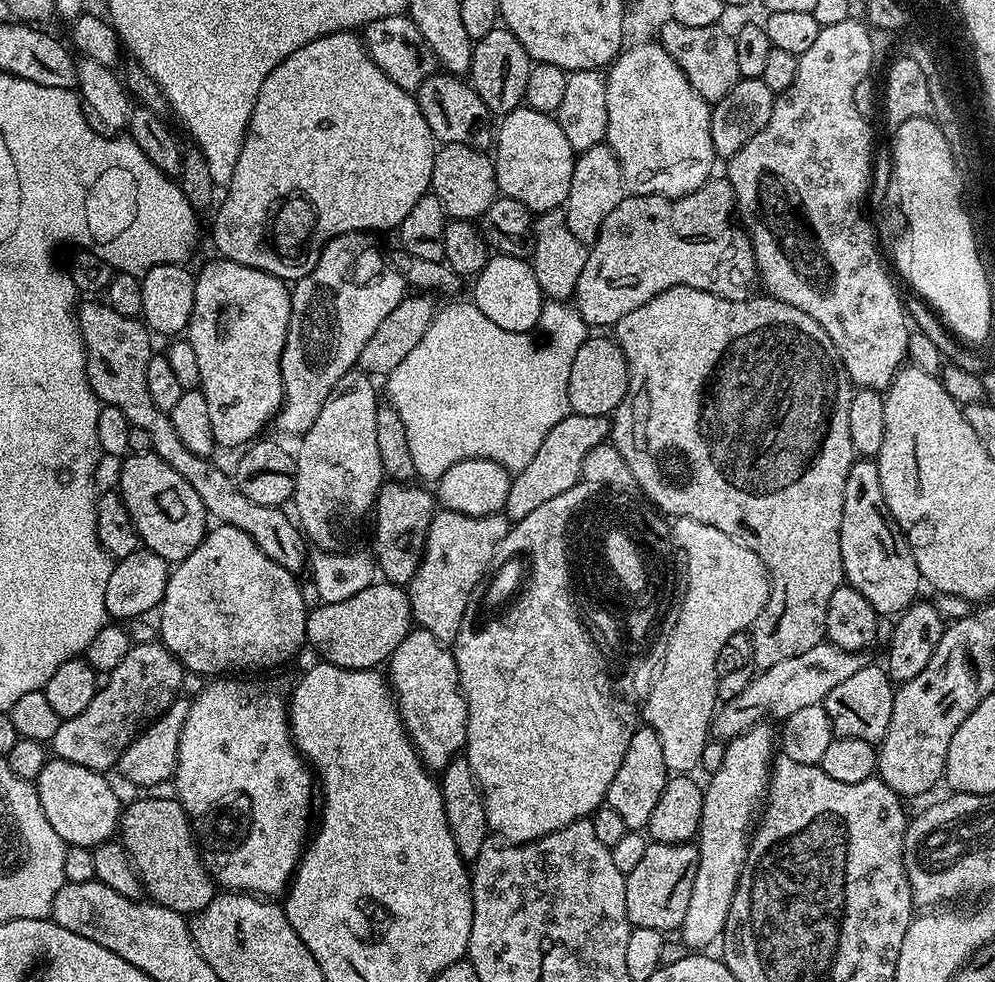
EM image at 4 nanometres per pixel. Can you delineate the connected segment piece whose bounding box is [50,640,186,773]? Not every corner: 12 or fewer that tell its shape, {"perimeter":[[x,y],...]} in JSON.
{"perimeter":[[154,641],[129,647],[50,741],[95,772],[174,702],[186,670]]}

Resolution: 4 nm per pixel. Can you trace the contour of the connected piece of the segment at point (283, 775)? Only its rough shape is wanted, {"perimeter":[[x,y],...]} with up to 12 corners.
{"perimeter":[[212,678],[174,796],[221,889],[276,898],[314,773],[285,697]]}

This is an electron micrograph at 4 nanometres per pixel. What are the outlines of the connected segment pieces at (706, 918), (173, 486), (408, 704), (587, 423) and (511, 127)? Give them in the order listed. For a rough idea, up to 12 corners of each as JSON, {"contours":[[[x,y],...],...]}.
{"contours":[[[772,732],[731,737],[707,777],[678,936],[721,939],[768,791]],[[153,451],[125,455],[118,491],[141,545],[167,562],[204,541],[194,486]],[[413,627],[387,661],[424,767],[465,747],[453,649]],[[569,414],[511,477],[515,522],[582,480],[610,436],[606,416]],[[555,117],[499,124],[499,193],[533,214],[569,196],[576,153]]]}

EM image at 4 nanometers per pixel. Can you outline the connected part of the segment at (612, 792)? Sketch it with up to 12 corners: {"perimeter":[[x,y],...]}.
{"perimeter":[[637,727],[607,807],[647,829],[669,779],[662,742]]}

